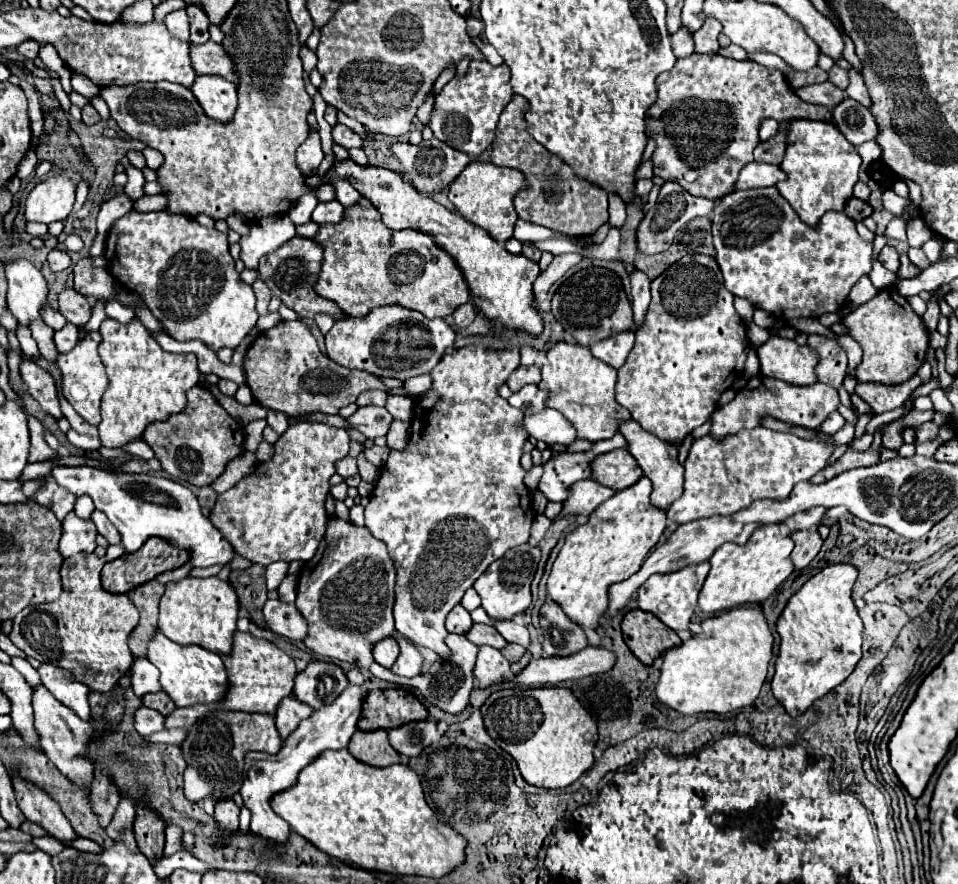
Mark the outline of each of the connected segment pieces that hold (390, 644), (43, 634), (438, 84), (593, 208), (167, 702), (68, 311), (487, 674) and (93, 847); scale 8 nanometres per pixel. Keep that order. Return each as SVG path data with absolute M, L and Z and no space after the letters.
M383 638L383 640L379 640L373 646L373 658L375 658L375 662L381 664L381 666L385 666L385 668L391 668L393 662L397 660L397 656L399 656L399 646L391 638Z
M79 552L75 556L69 556L61 566L61 582L63 582L61 596L55 602L23 608L13 618L13 630L9 634L9 640L27 656L39 662L51 662L69 670L79 682L83 682L95 692L109 692L131 666L133 654L127 646L127 636L131 628L135 628L135 624L139 622L139 610L135 608L135 604L127 594L111 594L111 592L105 592L105 588L101 586L99 574L103 564L105 560L99 558L95 552L91 554Z
M451 64L447 70L444 70L439 78L436 80L434 86L433 86L433 93L434 97L436 96L437 93L445 86L455 75L455 70L456 70L457 65Z
M515 96L511 104L507 104L507 108L503 110L503 120L499 118L499 136L495 138L491 154L493 164L517 168L527 176L527 190L519 192L519 196L515 198L515 210L519 218L547 226L551 230L559 230L569 236L593 234L609 218L607 192L593 182L579 178L569 164L565 164L561 158L551 154L531 138L525 122L525 106L529 106L529 102L523 96Z
M165 690L145 694L141 700L143 700L143 706L147 706L147 708L155 708L155 710L159 710L163 716L167 716L167 714L175 708L173 700L169 698L169 694L167 694Z
M65 288L59 294L59 312L67 318L67 322L79 324L83 328L91 316L91 306L81 292L75 288Z
M479 646L477 662L475 662L475 678L479 680L479 688L503 682L511 674L511 664L497 648Z
M77 838L75 842L67 842L65 846L75 846L75 848L77 848L77 850L81 850L81 852L93 852L93 854L103 852L103 846L95 844L93 840L87 840L87 838Z

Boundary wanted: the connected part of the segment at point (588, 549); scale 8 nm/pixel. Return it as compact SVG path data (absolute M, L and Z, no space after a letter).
M641 476L633 486L619 490L615 496L611 496L611 500L603 502L589 516L587 524L577 526L567 534L547 580L547 592L577 624L599 628L601 616L607 610L609 584L635 574L651 548L659 542L667 516L663 508L655 508L651 502L651 490L651 480Z

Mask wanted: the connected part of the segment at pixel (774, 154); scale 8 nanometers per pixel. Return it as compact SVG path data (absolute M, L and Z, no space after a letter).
M783 122L779 128L779 136L767 140L767 142L759 142L759 146L755 148L755 162L767 162L767 164L781 164L783 154L785 154L785 132L789 128L789 122Z

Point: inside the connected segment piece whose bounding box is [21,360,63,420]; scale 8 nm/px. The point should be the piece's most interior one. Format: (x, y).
(41, 385)

